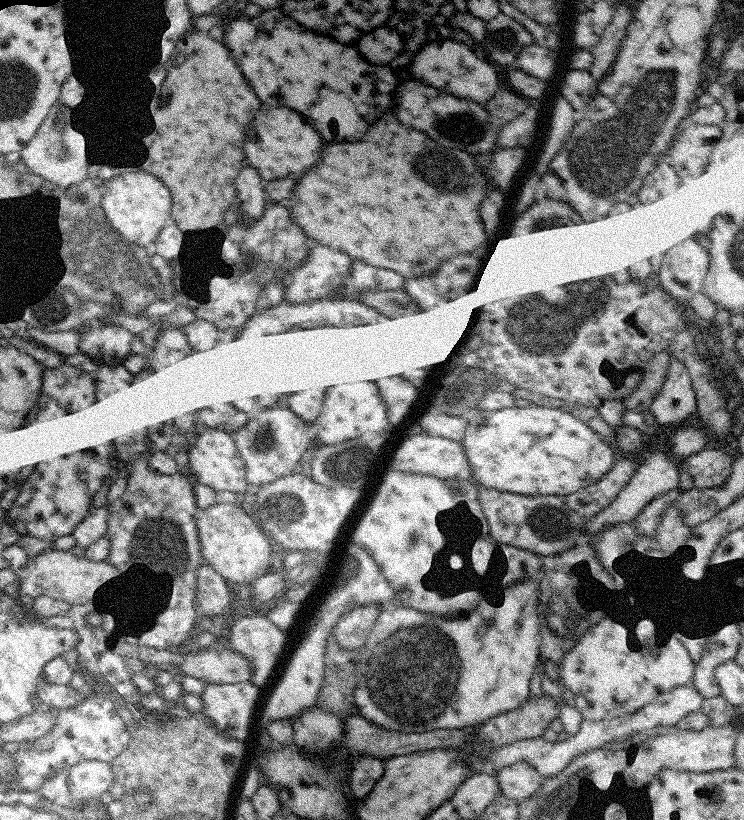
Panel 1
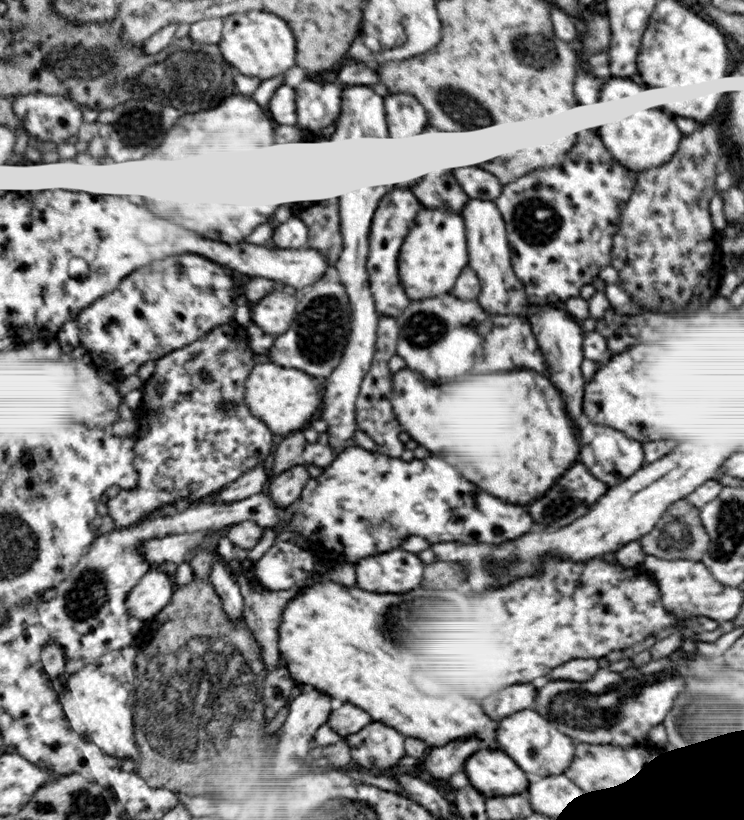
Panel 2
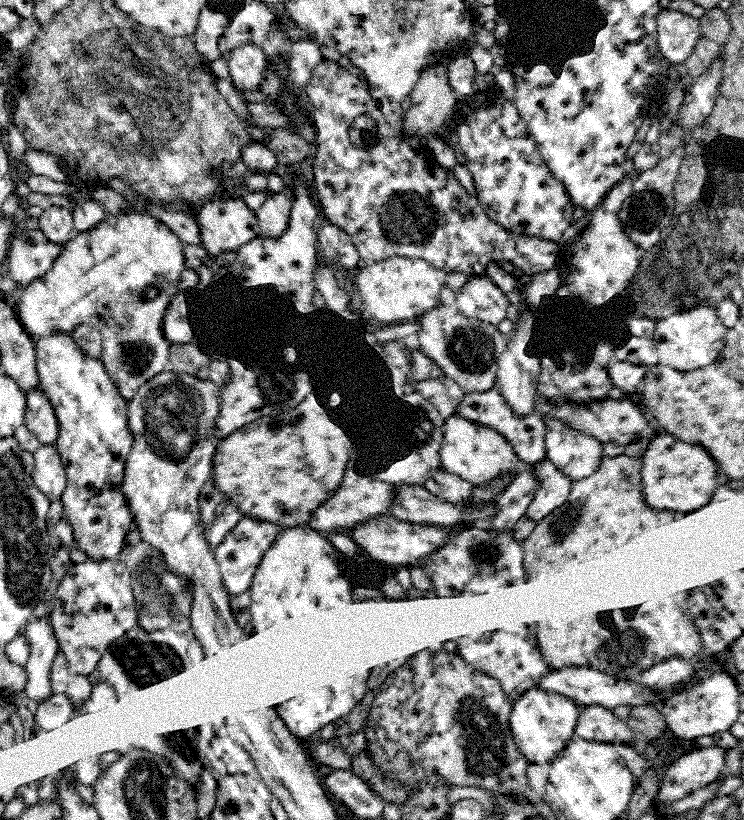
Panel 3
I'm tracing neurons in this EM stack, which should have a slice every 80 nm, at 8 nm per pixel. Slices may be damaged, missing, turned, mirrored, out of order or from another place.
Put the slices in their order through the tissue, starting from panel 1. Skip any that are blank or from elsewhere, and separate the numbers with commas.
1, 3, 2

